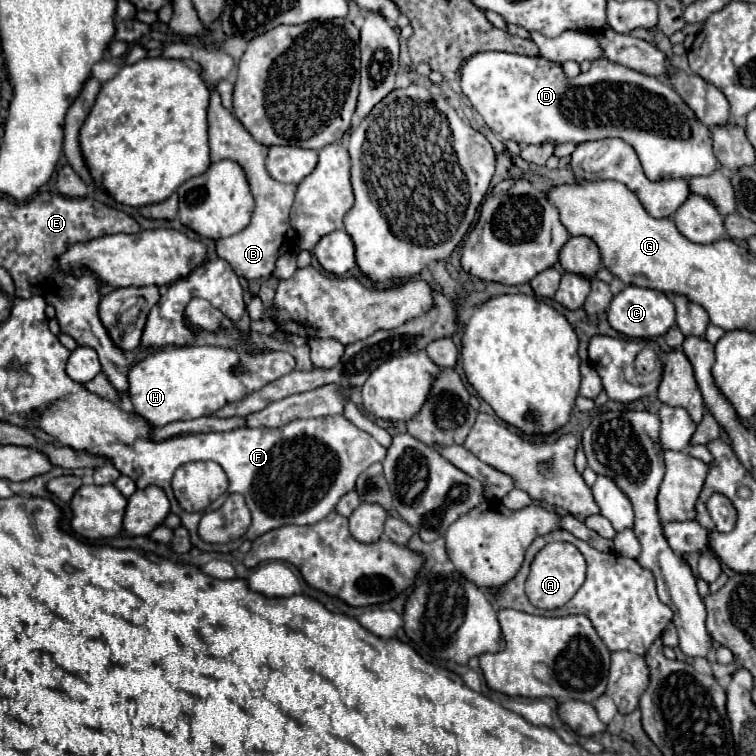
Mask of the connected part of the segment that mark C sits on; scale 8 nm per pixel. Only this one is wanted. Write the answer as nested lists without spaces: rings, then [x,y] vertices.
[[[628,285],[622,293],[618,293],[608,307],[608,323],[622,335],[632,339],[652,339],[664,335],[670,327],[674,327],[674,305],[662,291],[644,289],[636,285]]]

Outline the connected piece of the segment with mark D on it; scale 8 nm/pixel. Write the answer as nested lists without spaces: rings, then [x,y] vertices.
[[[486,51],[472,55],[464,67],[460,85],[464,95],[470,99],[472,107],[482,115],[486,125],[496,131],[504,141],[516,143],[586,143],[604,137],[620,137],[634,147],[644,167],[644,175],[650,181],[660,181],[668,177],[690,179],[696,175],[710,175],[718,161],[712,151],[712,135],[710,129],[704,127],[694,111],[668,87],[664,79],[648,77],[608,59],[592,61],[590,71],[580,73],[572,79],[566,77],[560,63],[552,63],[544,57],[526,57],[516,53],[502,51]]]

